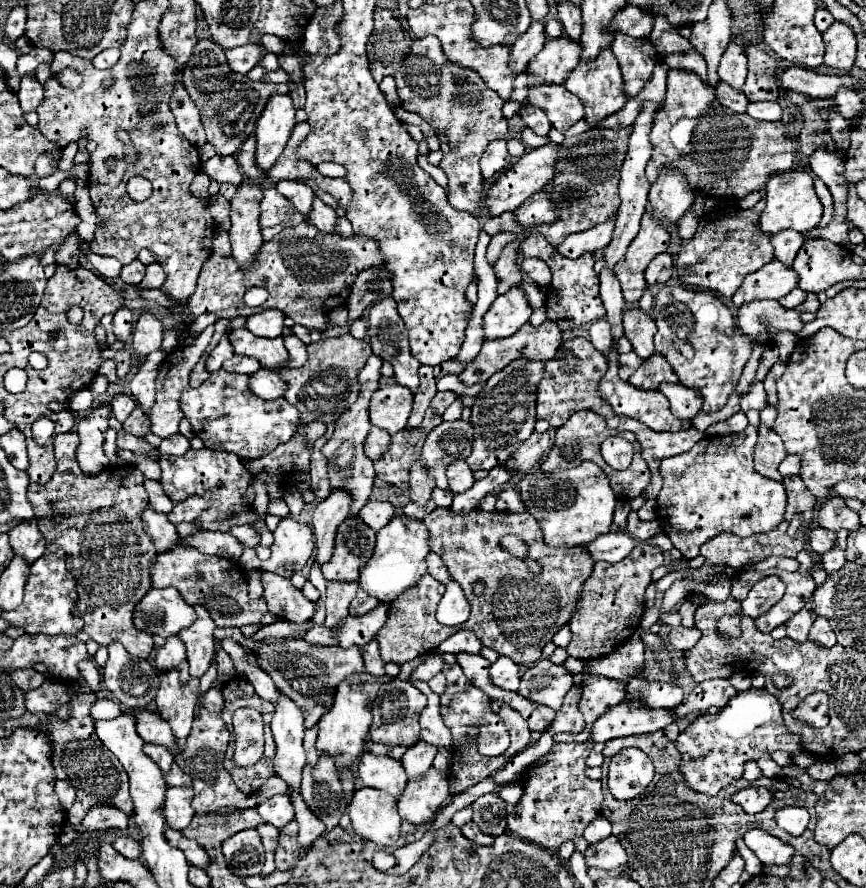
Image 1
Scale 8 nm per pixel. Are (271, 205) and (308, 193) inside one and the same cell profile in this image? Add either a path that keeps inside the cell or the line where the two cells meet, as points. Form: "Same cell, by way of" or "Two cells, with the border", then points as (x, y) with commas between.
Two cells, with the border (272, 185), (282, 196), (285, 196), (292, 202), (298, 212), (308, 217)

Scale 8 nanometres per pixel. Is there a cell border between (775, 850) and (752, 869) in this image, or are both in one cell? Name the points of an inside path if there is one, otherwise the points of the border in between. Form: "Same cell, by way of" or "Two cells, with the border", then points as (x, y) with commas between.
Two cells, with the border (743, 836), (745, 845), (750, 850), (752, 850), (752, 852), (760, 859), (760, 862), (763, 865)

